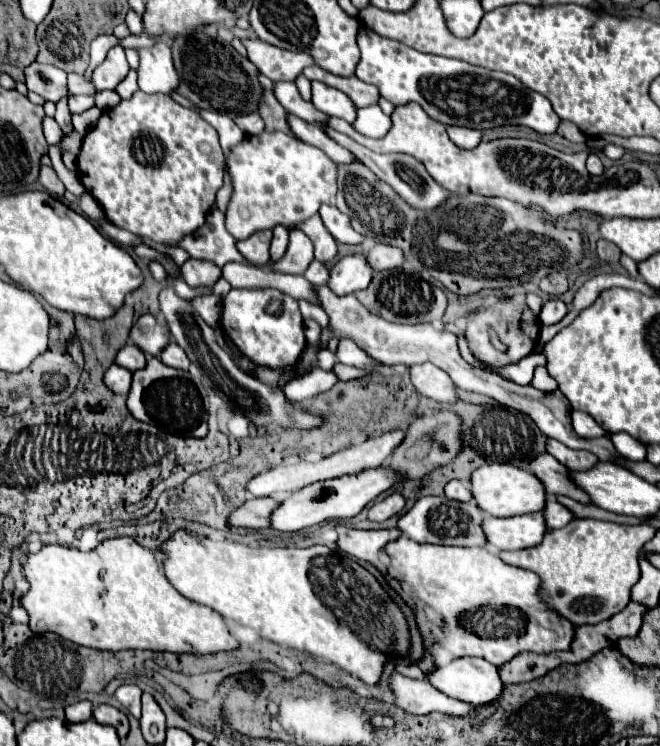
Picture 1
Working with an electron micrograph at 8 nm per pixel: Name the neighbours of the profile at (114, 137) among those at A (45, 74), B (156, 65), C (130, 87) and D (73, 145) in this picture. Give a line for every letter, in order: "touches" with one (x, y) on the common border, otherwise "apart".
A: apart
B: touches (152, 93)
C: touches (131, 94)
D: touches (80, 145)

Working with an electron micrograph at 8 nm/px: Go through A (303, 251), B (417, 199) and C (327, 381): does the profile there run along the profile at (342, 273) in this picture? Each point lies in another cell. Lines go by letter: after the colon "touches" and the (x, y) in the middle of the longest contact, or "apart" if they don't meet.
A: apart
B: apart
C: apart

